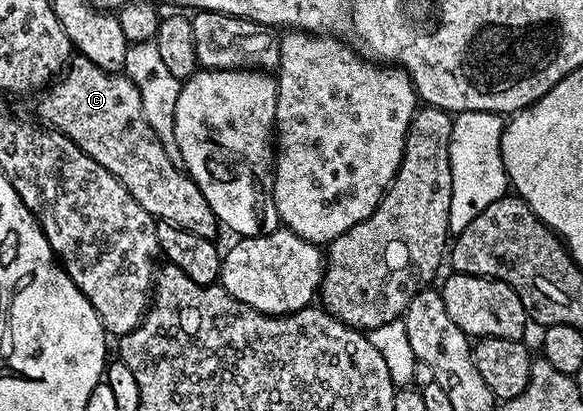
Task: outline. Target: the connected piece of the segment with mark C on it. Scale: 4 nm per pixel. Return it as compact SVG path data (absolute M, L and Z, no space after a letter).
M77 54L40 97L35 114L47 126L70 137L70 141L94 157L98 165L114 173L114 177L126 185L134 201L138 201L153 219L172 223L198 237L217 238L218 220L206 197L202 197L202 189L198 189L191 174L170 161L158 133L150 129L150 121L146 121L146 113L142 113L142 97L127 75L98 69L94 61Z

